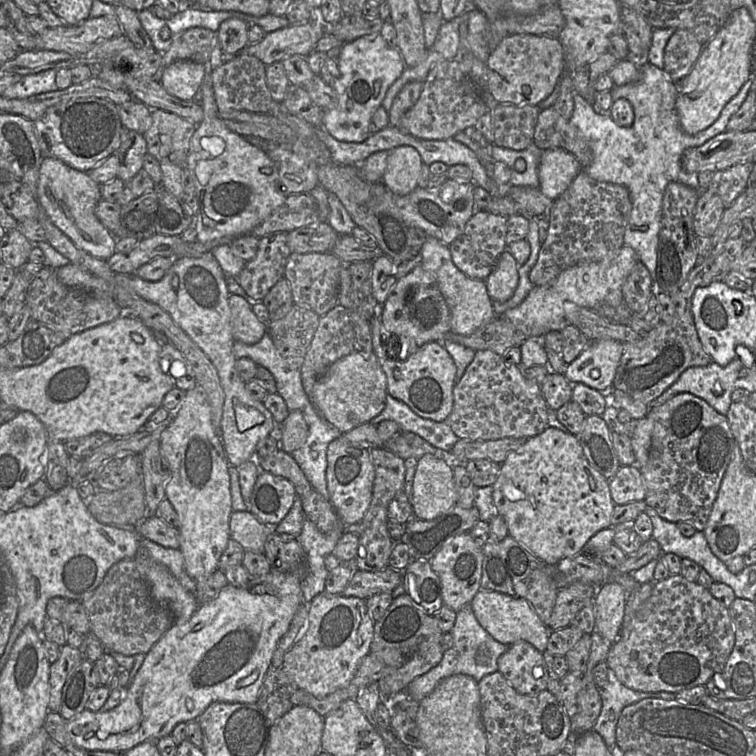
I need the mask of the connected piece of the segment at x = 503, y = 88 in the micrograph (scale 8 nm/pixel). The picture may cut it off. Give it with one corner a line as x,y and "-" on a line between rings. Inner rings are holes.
510,34
493,49
486,61
487,93
494,103
537,106
554,90
564,73
563,48
557,38

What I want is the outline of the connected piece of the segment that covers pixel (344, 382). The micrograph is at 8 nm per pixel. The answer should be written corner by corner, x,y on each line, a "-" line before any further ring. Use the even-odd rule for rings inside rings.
353,352
334,362
313,387
314,406
341,433
369,423
386,404
387,379
375,353

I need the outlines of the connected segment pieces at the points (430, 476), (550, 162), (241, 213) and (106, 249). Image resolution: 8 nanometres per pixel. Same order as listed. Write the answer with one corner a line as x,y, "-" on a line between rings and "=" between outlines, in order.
430,454
417,461
410,501
414,517
433,520
455,506
458,494
452,468
450,462
=
546,149
538,167
539,189
546,197
555,200
581,171
582,166
574,155
562,149
=
208,67
201,84
202,99
197,103
202,106
204,116
192,136
186,161
199,205
195,228
197,241
201,243
223,236
250,234
286,200
286,196
279,190
275,164
267,153
249,143
244,136
230,130
220,118
211,69
=
56,158
43,159
36,193
41,210
78,248
107,261
116,252
116,238
95,215
101,198
101,185
87,172
74,169

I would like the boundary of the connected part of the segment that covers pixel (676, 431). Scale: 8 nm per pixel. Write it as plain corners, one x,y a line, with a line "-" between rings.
679,393
669,399
667,402
663,403
662,405
650,408
650,411
647,416
653,421
653,430
648,460
646,464
640,468
640,472
642,474
645,485
644,501
646,505
653,508
657,512
657,514
663,519
674,523
687,522
692,524
696,531
703,531
706,527
713,503
717,497
724,473
732,457
735,439
731,432
728,420
725,415
718,413
706,401
690,393

